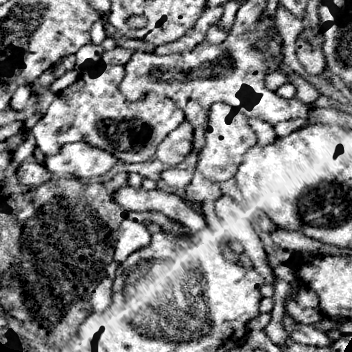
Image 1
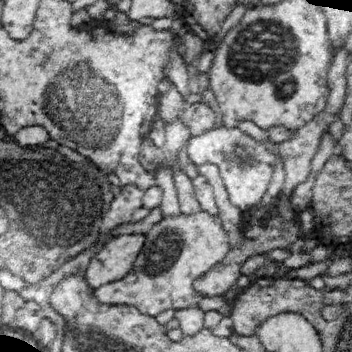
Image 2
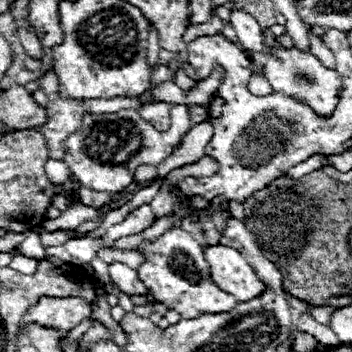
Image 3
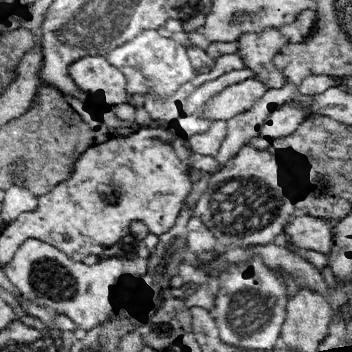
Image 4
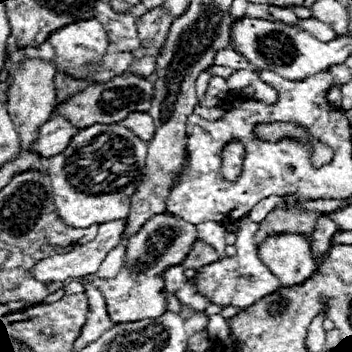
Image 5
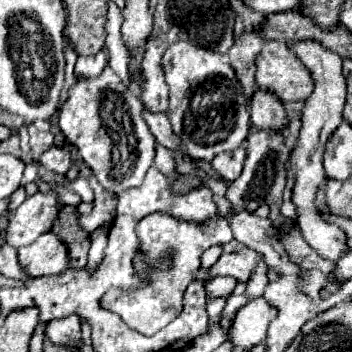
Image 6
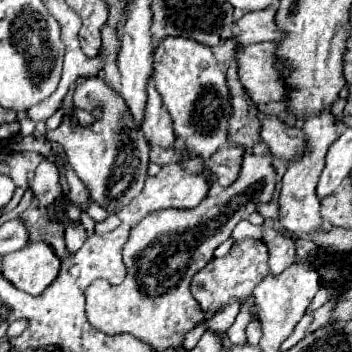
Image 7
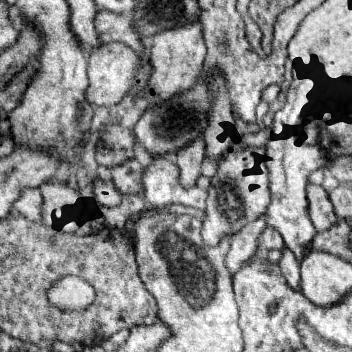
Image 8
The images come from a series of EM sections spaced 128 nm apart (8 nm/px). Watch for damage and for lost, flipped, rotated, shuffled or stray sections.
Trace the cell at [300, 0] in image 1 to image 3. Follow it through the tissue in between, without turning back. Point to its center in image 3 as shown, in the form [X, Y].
[9, 188]

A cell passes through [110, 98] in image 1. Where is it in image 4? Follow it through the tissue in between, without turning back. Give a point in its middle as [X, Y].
[152, 65]

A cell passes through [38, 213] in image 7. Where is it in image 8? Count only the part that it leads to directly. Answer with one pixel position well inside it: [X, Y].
[335, 241]

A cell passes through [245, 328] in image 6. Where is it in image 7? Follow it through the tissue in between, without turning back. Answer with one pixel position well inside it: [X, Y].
[253, 331]

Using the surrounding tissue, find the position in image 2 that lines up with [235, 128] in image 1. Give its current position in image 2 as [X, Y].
[257, 170]

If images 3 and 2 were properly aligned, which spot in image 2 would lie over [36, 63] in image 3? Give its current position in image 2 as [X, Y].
[331, 86]

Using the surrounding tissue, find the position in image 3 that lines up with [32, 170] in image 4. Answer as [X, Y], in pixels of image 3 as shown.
[319, 191]

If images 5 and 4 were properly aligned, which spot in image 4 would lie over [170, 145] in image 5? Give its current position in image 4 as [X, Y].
[175, 208]

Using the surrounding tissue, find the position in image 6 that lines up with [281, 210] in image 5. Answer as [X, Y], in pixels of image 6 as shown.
[104, 260]

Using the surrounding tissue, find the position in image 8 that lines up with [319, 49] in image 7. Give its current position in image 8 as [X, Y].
[32, 49]

